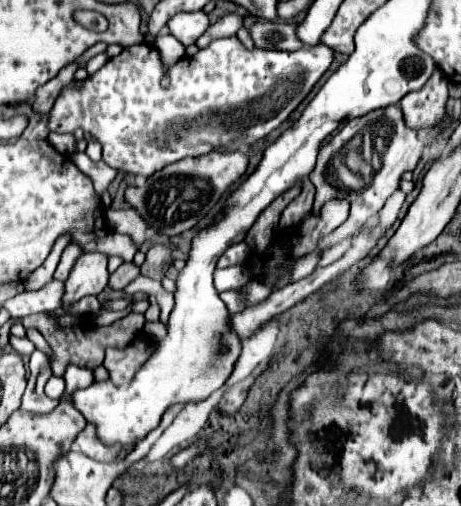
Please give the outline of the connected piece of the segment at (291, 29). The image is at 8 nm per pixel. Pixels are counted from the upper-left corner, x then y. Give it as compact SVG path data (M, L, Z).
M255 21L249 27L249 35L259 49L281 49L281 51L297 51L303 47L301 39L297 39L297 23L283 21Z

